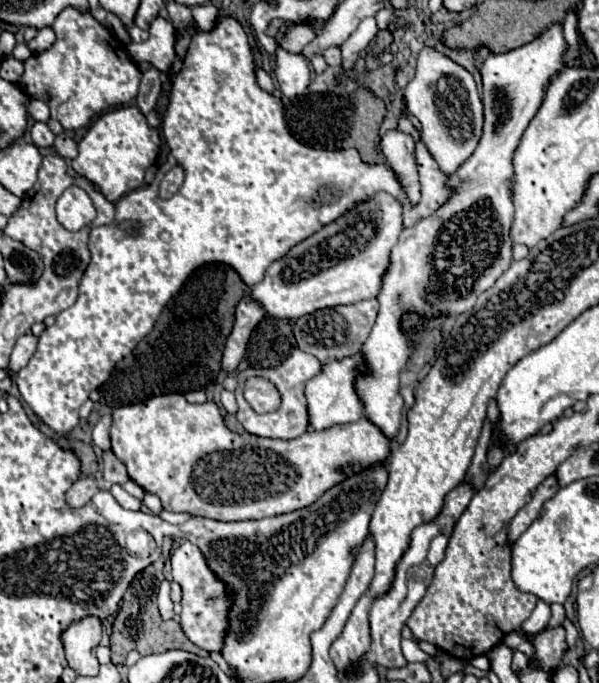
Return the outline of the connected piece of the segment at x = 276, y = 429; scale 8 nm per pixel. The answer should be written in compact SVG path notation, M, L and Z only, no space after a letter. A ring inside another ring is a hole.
M294 349L294 353L278 367L278 369L246 369L242 373L238 373L238 389L236 389L236 401L238 401L238 421L242 423L242 427L258 437L268 437L268 439L296 439L306 431L308 425L308 411L306 411L306 399L304 399L304 383L314 377L320 371L320 361L314 359L314 355L302 353L300 349ZM248 377L264 377L270 383L276 385L276 389L280 391L280 407L272 413L256 413L250 403L244 399L244 383Z

